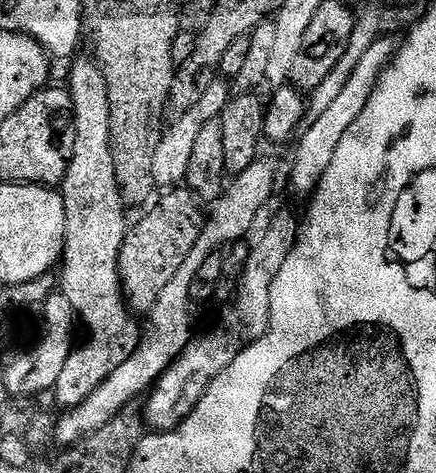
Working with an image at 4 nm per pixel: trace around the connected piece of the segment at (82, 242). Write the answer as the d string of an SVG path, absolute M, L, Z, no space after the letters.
M78 55L69 62L70 107L74 117L74 133L69 155L68 171L60 186L64 203L64 243L60 258L60 292L74 309L75 318L87 329L86 342L71 348L68 363L56 379L52 397L62 407L73 407L88 399L120 365L136 351L140 340L140 325L129 313L118 276L121 245L128 230L127 206L116 183L116 169L110 142L110 108L108 89L93 56Z

